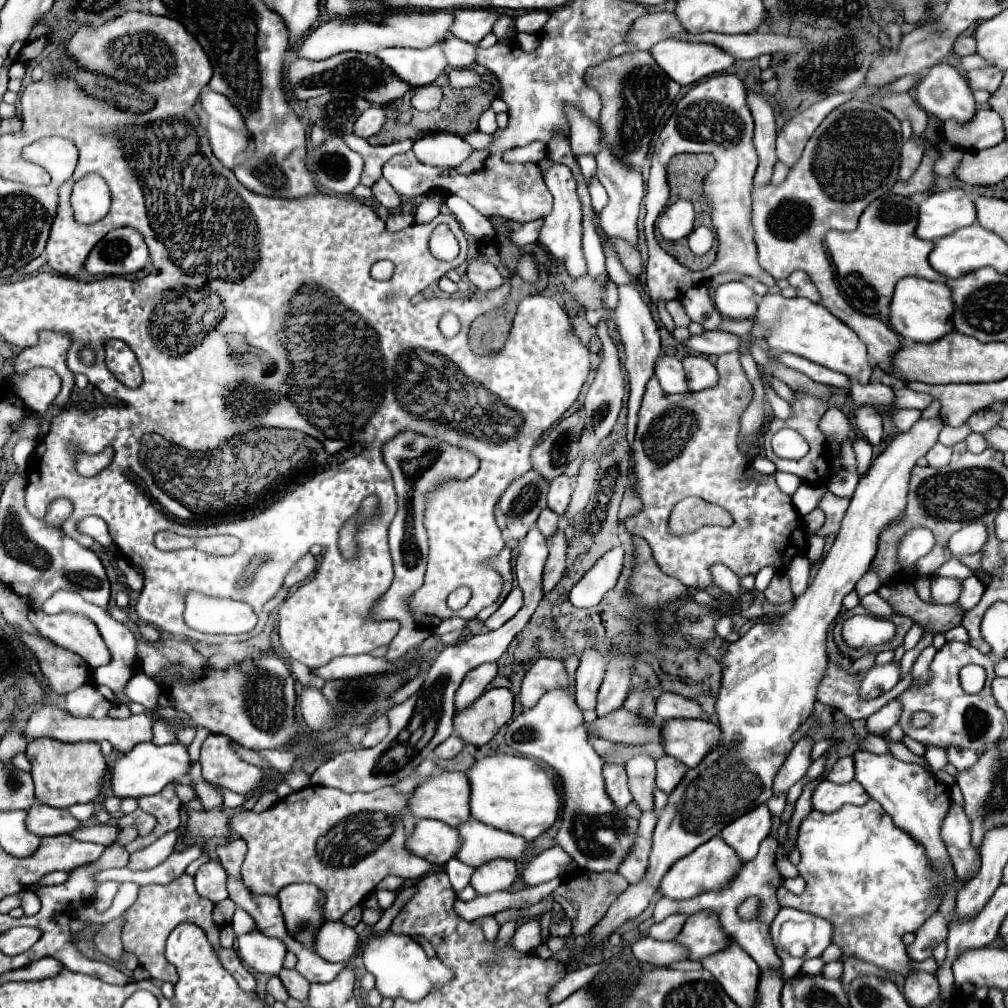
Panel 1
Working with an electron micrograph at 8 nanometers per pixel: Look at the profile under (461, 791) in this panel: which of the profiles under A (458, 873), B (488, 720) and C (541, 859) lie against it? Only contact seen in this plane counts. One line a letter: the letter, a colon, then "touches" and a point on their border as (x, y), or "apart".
A: apart
B: apart
C: apart

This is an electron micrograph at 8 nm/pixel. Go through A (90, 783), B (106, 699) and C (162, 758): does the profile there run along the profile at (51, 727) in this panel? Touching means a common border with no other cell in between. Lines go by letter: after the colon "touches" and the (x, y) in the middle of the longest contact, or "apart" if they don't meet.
A: touches (67, 742)
B: touches (85, 716)
C: touches (135, 744)

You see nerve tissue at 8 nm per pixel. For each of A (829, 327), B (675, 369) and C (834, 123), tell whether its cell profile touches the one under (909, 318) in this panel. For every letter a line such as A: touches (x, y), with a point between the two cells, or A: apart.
A: apart
B: apart
C: touches (894, 331)

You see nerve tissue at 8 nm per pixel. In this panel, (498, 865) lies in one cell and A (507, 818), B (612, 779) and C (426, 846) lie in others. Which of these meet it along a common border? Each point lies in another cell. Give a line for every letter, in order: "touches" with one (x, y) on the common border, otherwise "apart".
A: apart
B: apart
C: apart

